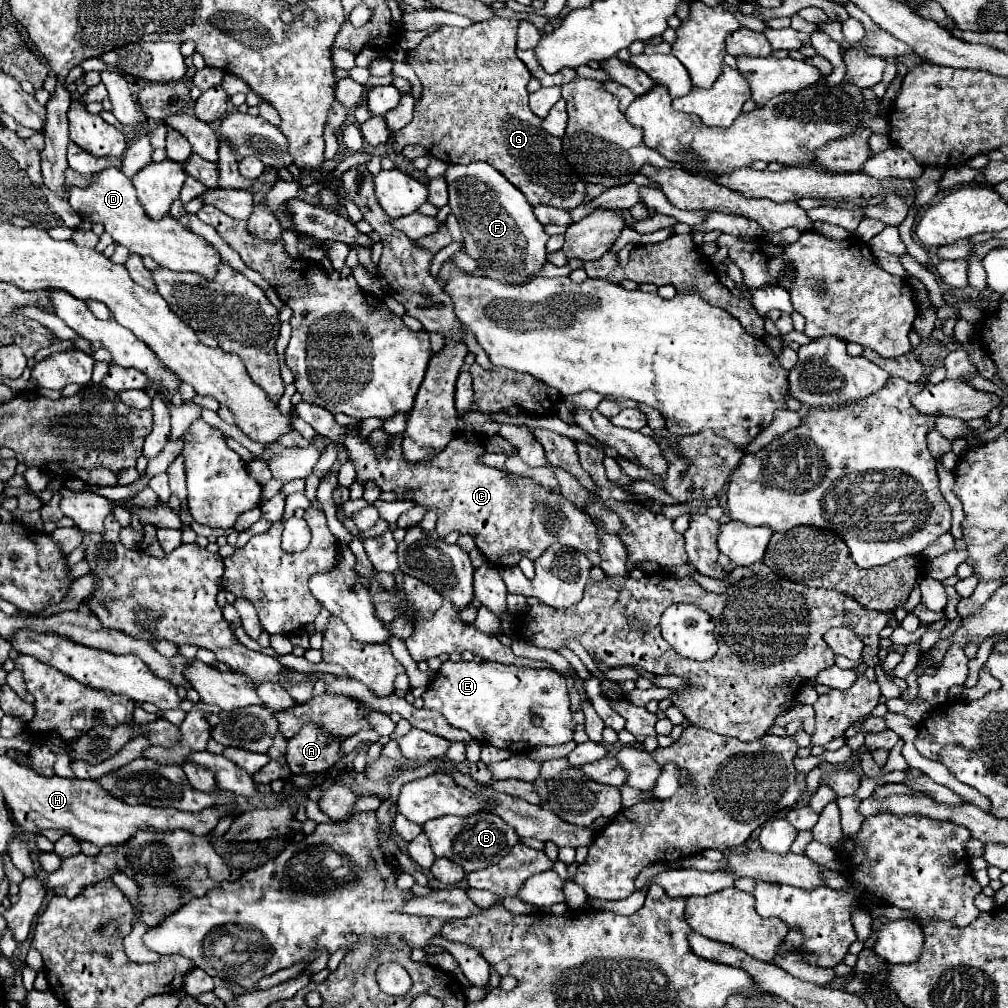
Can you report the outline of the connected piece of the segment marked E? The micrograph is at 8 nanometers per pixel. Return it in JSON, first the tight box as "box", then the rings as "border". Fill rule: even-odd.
{"box":[423,660,573,752],"border":[[[447,660],[439,672],[433,674],[429,690],[423,694],[425,708],[439,710],[451,726],[467,730],[481,744],[491,744],[497,748],[509,748],[515,752],[528,752],[540,746],[555,746],[573,740],[573,714],[569,710],[569,692],[565,688],[565,678],[553,670],[507,666],[499,662],[451,662]],[[533,716],[541,718],[541,724],[533,724]]]}

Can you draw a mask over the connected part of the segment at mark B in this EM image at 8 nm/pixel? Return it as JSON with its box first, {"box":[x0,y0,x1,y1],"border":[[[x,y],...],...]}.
{"box":[423,814,519,874],"border":[[[477,814],[477,816],[441,816],[423,824],[423,832],[431,842],[437,858],[449,858],[457,862],[467,874],[497,864],[505,858],[511,848],[519,842],[519,836],[509,824],[505,824],[497,814]]]}

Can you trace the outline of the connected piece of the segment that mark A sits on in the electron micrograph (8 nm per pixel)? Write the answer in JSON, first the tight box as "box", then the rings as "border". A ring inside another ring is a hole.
{"box":[287,724,343,774],"border":[[[305,724],[297,736],[287,740],[287,762],[293,774],[319,774],[341,764],[343,738],[319,728],[317,724]]]}

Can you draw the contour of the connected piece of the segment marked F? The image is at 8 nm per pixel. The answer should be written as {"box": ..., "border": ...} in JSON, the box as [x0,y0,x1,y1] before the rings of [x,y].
{"box":[445,162,549,284],"border":[[[473,162],[469,166],[449,166],[445,172],[445,180],[449,186],[451,214],[457,218],[465,238],[463,250],[477,262],[477,270],[481,270],[483,276],[505,284],[525,284],[543,270],[547,262],[545,242],[549,240],[549,236],[545,234],[543,224],[535,218],[533,206],[525,200],[523,192],[519,192],[501,172],[497,172],[487,162]]]}

